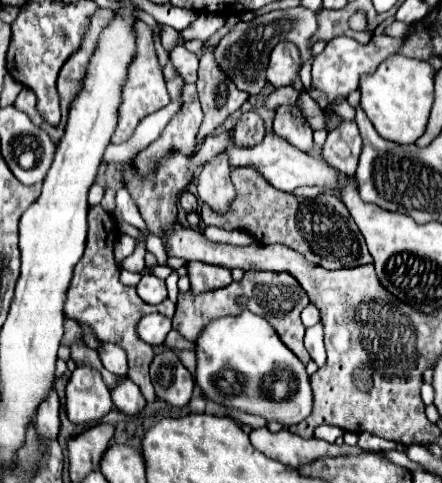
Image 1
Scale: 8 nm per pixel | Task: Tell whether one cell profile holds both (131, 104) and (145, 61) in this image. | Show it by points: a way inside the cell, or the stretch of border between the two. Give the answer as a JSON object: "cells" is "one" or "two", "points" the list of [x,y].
{"cells":"one","points":[[132,83]]}

